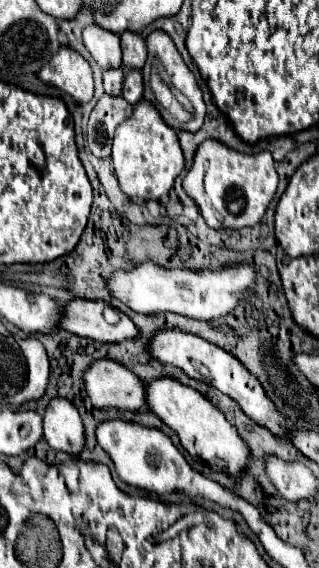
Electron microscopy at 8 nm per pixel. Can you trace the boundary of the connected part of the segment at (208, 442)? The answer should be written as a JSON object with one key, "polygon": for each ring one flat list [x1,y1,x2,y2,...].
{"polygon":[[171,376,155,378,145,382,145,404,151,414,155,414,161,422,165,422,181,440,181,446,195,458,203,460,209,468,227,472,235,476,239,470,247,466,247,446,243,444,237,430,229,424,223,412,219,412,201,392,181,384]]}

